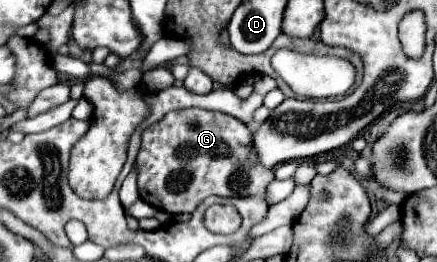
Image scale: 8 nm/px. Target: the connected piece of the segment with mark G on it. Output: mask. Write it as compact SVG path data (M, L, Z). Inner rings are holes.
M204 108L172 110L162 122L144 130L144 144L136 158L140 196L170 214L194 212L210 194L224 198L260 196L266 200L266 186L274 180L274 174L262 168L256 156L250 162L250 144L252 132L230 114Z

